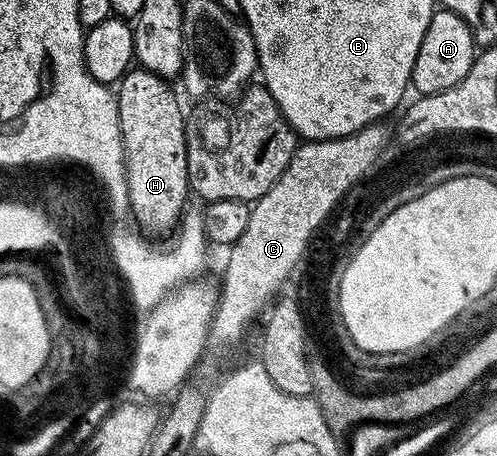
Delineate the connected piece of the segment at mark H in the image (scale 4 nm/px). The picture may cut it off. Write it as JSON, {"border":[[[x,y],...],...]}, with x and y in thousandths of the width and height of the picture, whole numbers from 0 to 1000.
{"border":[[[266,149],[235,182],[239,270],[247,300],[247,349],[256,362],[256,441],[262,467],[272,467],[278,502],[304,513],[336,513],[358,498],[370,467],[380,410],[376,404],[378,270],[368,270],[368,241],[342,197],[338,173],[286,149]]]}

